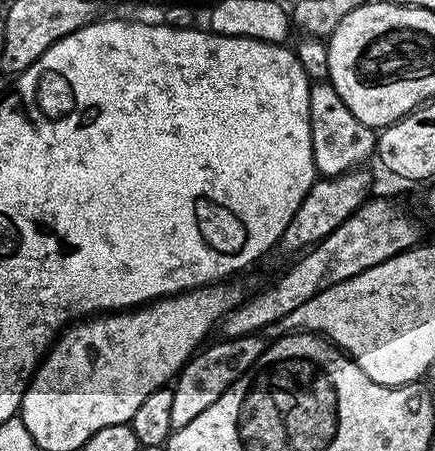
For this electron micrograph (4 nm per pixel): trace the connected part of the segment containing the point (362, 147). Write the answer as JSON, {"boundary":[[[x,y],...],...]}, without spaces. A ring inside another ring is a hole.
{"boundary":[[[315,82],[309,94],[309,122],[311,123],[311,141],[313,142],[313,162],[320,177],[340,176],[354,172],[356,168],[366,165],[367,159],[377,152],[377,132],[367,124],[360,122],[345,106],[341,94],[330,82]]]}

